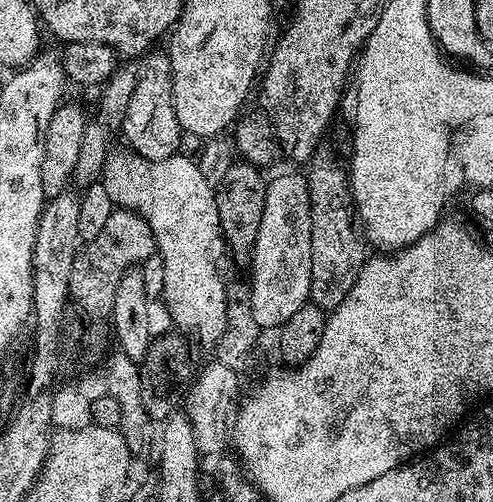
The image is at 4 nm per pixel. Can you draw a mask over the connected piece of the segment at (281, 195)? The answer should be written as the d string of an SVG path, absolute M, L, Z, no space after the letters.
M301 172L282 173L271 178L266 185L264 211L249 274L247 297L252 303L252 315L259 330L279 330L298 309L309 302L311 273L310 188Z

